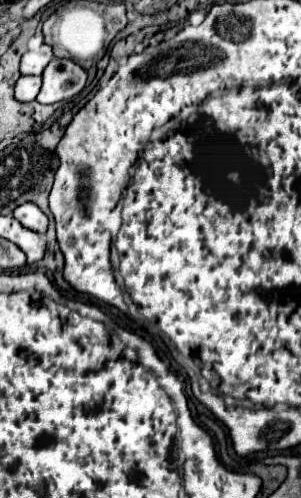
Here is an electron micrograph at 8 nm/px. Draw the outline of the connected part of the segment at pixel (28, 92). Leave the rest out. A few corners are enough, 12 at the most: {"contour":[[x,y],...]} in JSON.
{"contour":[[20,76],[16,80],[16,100],[36,100],[42,76]]}

